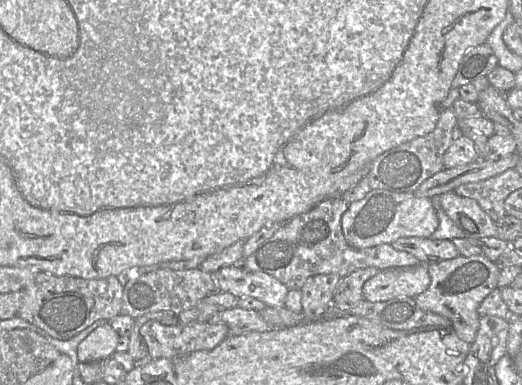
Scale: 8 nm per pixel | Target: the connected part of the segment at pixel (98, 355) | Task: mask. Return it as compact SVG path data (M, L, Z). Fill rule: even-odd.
M105 323L93 330L77 347L79 363L101 361L116 352L119 334Z

